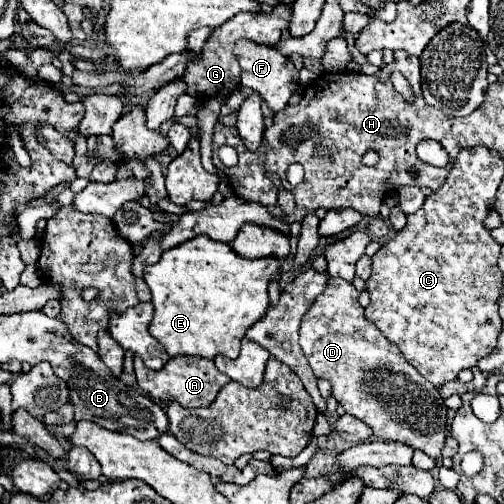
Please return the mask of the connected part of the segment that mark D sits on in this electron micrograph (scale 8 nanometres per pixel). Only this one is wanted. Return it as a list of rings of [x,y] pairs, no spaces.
[[[329,279],[327,289],[305,313],[299,345],[315,373],[333,385],[333,397],[349,415],[359,417],[383,441],[405,443],[413,449],[441,459],[445,445],[447,407],[435,385],[413,369],[397,345],[393,345],[363,313],[355,287],[343,279]]]

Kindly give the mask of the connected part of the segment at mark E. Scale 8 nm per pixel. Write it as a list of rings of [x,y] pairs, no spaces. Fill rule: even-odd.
[[[205,235],[193,237],[165,251],[159,263],[145,267],[143,279],[151,289],[151,297],[153,297],[151,303],[155,307],[149,333],[165,347],[169,357],[197,355],[197,357],[213,359],[215,355],[225,355],[229,359],[235,359],[239,355],[239,347],[241,347],[241,339],[245,337],[245,331],[257,319],[261,319],[269,307],[267,285],[277,271],[279,271],[279,261],[275,257],[245,259],[237,255],[227,243],[217,243]]]

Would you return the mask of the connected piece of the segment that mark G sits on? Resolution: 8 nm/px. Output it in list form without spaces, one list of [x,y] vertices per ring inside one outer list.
[[[275,5],[271,13],[239,13],[237,17],[229,19],[225,25],[217,27],[215,33],[205,41],[201,49],[201,59],[191,63],[183,75],[187,81],[187,93],[193,97],[209,99],[217,97],[221,103],[227,99],[227,95],[237,87],[239,83],[241,68],[233,55],[233,45],[239,39],[249,39],[265,45],[273,45],[281,39],[281,35],[289,29],[289,17],[291,17],[291,5]]]

